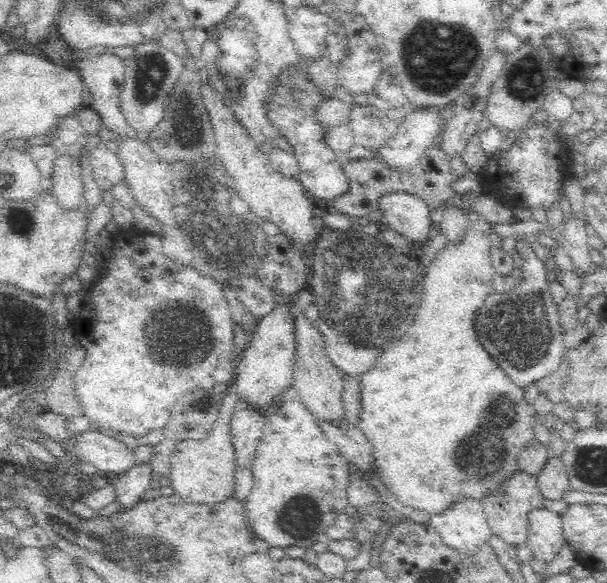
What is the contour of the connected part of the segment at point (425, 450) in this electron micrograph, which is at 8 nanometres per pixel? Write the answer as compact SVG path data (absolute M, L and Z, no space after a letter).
M468 212L469 227L465 238L455 244L448 244L440 249L434 256L434 259L429 262L429 266L423 269L424 277L421 278L419 290L422 296L421 304L419 304L413 326L409 328L409 332L403 336L403 340L399 340L397 344L391 344L389 350L385 350L375 368L371 372L367 372L365 376L361 376L361 398L363 398L363 412L361 412L361 422L359 428L365 432L365 436L373 442L375 446L375 460L377 460L377 471L381 475L381 482L386 488L405 506L412 508L413 511L422 511L423 513L435 516L435 514L443 514L448 511L453 504L457 504L459 500L473 499L481 503L481 500L487 498L487 495L496 491L505 480L509 480L515 472L519 471L517 459L529 446L539 440L538 436L533 433L533 428L537 424L537 419L540 416L535 411L533 403L525 401L525 389L513 383L513 380L507 376L503 368L497 363L497 360L491 356L480 342L479 334L477 333L476 323L480 309L484 306L486 299L496 292L493 288L493 276L496 272L492 267L490 246L491 241L487 237L489 232L489 224L487 220L481 218L481 215L473 212Z

